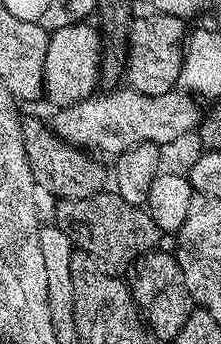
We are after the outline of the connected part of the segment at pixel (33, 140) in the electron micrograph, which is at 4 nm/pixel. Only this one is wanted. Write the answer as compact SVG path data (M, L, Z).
M36 117L23 118L24 146L37 186L56 197L64 197L65 202L81 201L93 197L105 188L104 169L96 161L91 161L85 150L61 141L51 128L48 129Z

